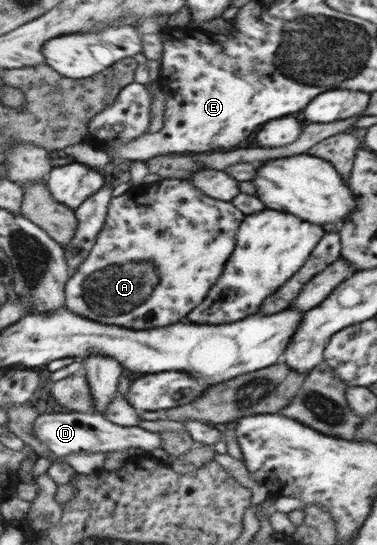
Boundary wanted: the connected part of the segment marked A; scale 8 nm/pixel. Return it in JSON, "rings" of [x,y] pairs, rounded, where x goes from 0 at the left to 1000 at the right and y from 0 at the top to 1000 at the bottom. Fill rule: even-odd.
{"rings":[[[435,328],[395,338],[374,338],[342,347],[334,354],[300,361],[284,378],[286,391],[273,418],[257,431],[247,455],[233,472],[207,488],[172,519],[172,561],[199,578],[220,580],[265,594],[294,594],[353,607],[403,606],[422,598],[451,598],[483,591],[520,561],[528,561],[549,543],[554,530],[592,503],[597,483],[626,453],[623,433],[629,418],[645,404],[645,389],[618,378],[613,371],[565,365],[517,345],[501,330]]]}

